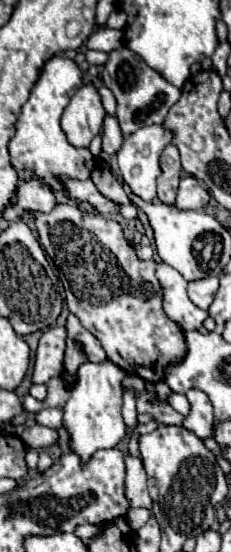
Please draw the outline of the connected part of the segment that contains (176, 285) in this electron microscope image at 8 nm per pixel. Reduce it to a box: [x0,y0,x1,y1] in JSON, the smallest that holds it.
[158,261,210,331]

